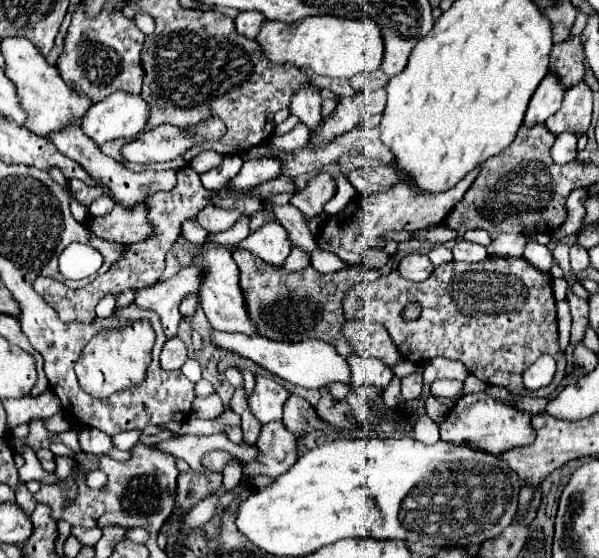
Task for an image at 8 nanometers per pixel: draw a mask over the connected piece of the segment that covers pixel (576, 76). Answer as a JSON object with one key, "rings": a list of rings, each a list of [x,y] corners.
{"rings":[[[579,36],[553,46],[549,54],[549,72],[555,74],[565,88],[583,80],[583,46],[579,44]]]}

